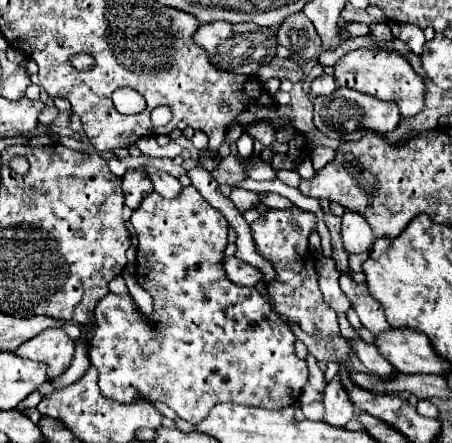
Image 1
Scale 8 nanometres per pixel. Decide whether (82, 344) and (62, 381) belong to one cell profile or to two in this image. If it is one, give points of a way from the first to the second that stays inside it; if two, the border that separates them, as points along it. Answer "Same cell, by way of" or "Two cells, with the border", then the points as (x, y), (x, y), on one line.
Same cell, by way of (70, 376)

